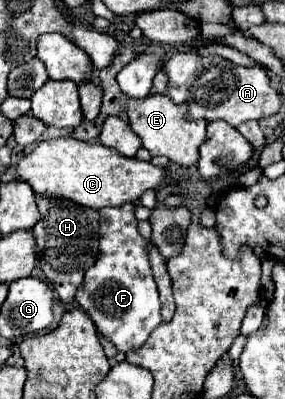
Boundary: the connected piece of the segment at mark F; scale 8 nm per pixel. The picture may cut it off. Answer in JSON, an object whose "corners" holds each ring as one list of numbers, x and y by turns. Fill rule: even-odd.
{"corners":[[133,203,99,209,99,217,99,261,85,271,85,279,79,285,75,301,93,319,99,333,109,339,117,351,127,353,143,345,149,333,161,323,161,305,149,263,151,243,137,231]]}

